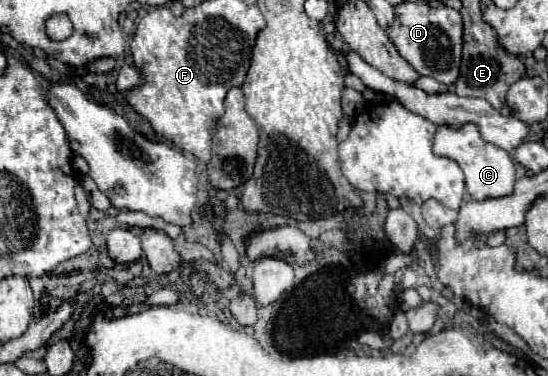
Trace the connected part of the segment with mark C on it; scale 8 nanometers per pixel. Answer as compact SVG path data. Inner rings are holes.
M465 124L463 128L455 130L449 126L439 126L433 142L433 152L437 156L445 156L455 160L461 170L465 172L465 186L473 200L487 200L487 198L501 198L513 192L513 184L517 178L513 158L503 148L489 144L481 138L475 124Z

